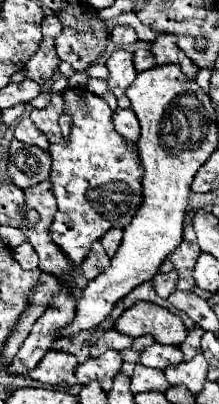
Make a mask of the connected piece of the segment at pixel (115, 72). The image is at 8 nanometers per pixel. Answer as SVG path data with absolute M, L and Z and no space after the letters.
M116 49L108 61L106 61L108 69L110 69L110 77L108 77L108 87L110 91L116 95L118 99L118 107L130 107L130 101L126 97L126 89L132 85L132 81L136 79L136 67L132 61L132 51L126 49Z

